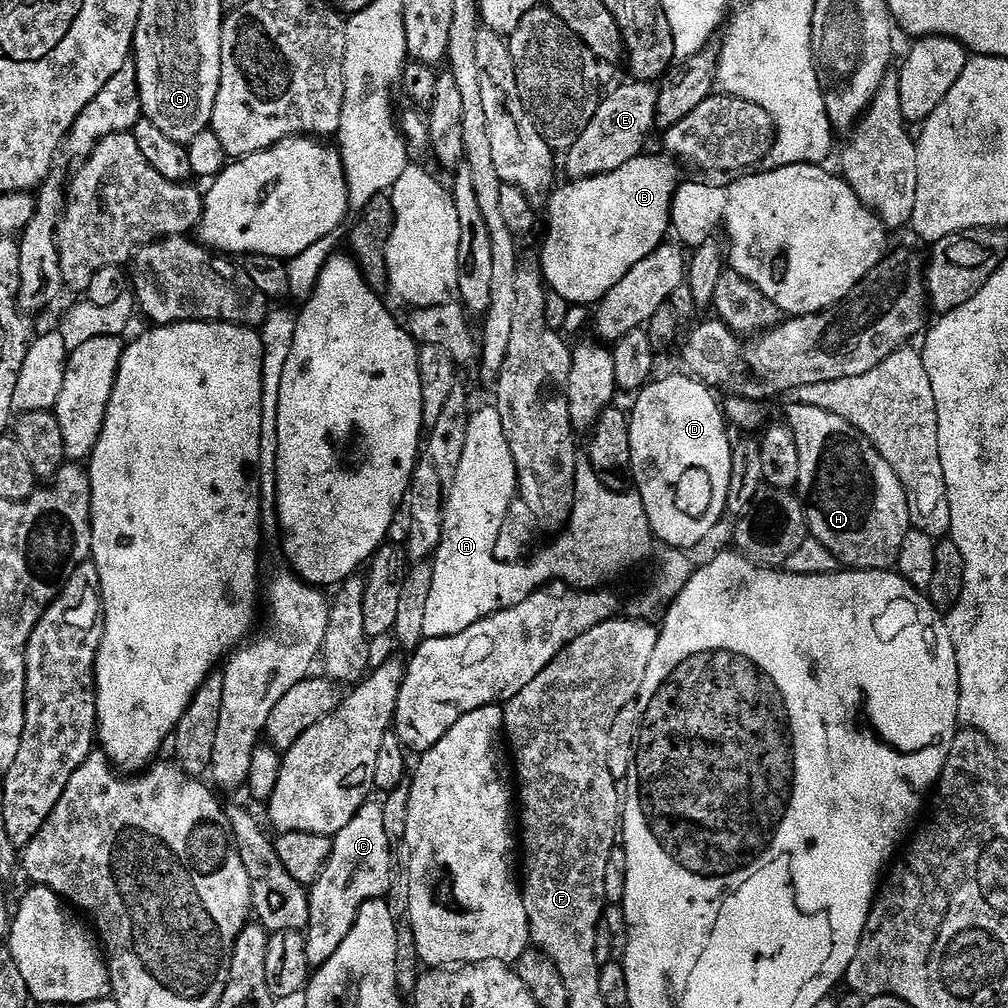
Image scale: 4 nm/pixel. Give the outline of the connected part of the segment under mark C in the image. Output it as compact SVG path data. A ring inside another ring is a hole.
M365 802L346 826L332 842L332 857L330 862L326 862L326 870L318 878L316 884L311 885L308 901L310 902L310 918L304 941L306 942L306 958L308 959L309 969L315 970L321 968L330 958L334 958L334 950L346 942L346 934L354 926L358 918L360 908L368 900L379 900L387 897L393 891L392 885L392 844L388 841L390 830L386 822L382 822L382 807L379 803Z

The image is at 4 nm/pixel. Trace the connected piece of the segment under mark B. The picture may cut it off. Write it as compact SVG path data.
M648 155L635 156L626 162L626 166L618 166L618 170L613 172L589 176L586 180L572 180L564 185L561 183L549 195L546 201L548 233L544 236L538 263L544 273L545 285L566 298L569 306L599 304L611 288L618 286L618 282L622 282L638 262L642 262L642 258L665 243L664 235L669 235L672 222L672 199L682 177L675 168L677 165L667 155Z

